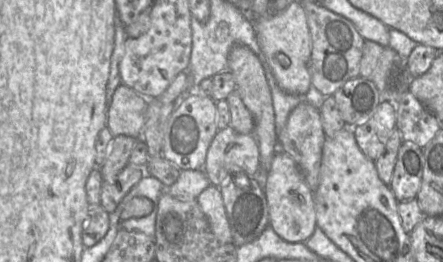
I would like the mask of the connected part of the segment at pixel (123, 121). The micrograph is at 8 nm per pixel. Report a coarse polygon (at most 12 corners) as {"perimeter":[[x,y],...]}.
{"perimeter":[[121,83],[106,126],[112,135],[142,138],[147,98]]}

